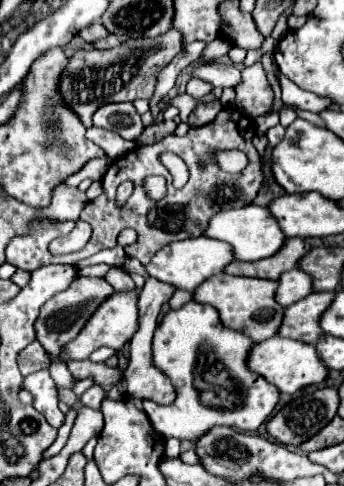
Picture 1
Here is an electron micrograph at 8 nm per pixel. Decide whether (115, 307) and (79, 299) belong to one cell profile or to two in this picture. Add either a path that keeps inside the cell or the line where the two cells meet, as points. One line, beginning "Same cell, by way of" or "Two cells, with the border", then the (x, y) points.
Two cells, with the border (57, 357), (60, 348), (74, 340), (82, 331), (82, 328), (86, 326), (88, 320), (92, 319), (96, 310), (115, 293)

